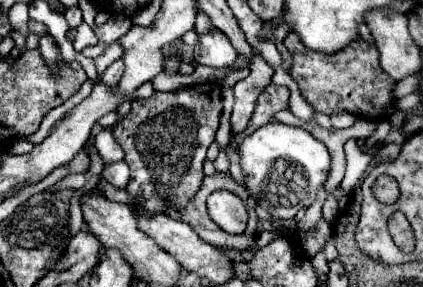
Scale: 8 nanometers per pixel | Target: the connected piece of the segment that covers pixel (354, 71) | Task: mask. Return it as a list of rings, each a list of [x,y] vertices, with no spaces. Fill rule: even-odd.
[[[288,33],[288,37],[284,39],[284,45],[292,55],[290,75],[298,83],[302,97],[314,107],[314,111],[330,115],[336,109],[336,111],[352,113],[362,119],[380,121],[380,119],[390,117],[392,113],[390,109],[396,109],[394,105],[396,81],[380,69],[378,49],[374,45],[364,43],[364,39],[352,41],[350,45],[342,49],[342,53],[334,53],[334,55],[304,49],[302,41],[294,33]],[[326,97],[340,97],[340,101],[336,107],[328,107]]]

